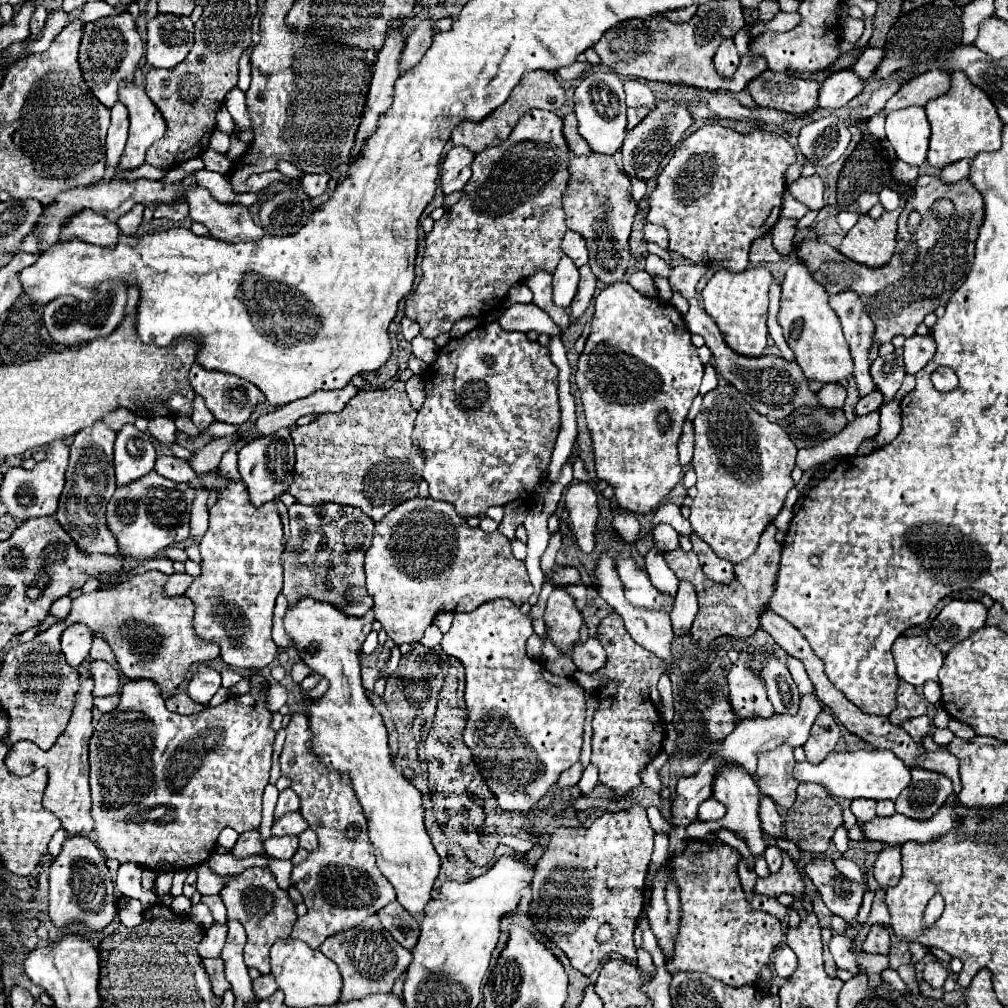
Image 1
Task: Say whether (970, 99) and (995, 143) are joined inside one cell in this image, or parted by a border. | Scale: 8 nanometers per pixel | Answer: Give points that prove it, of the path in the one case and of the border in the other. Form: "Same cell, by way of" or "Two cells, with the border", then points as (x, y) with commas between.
Same cell, by way of (981, 137)

